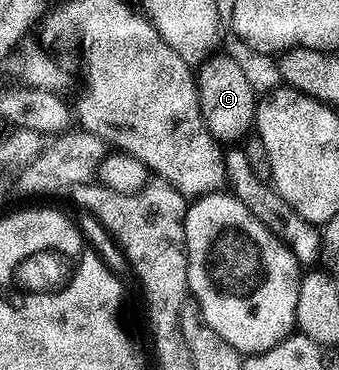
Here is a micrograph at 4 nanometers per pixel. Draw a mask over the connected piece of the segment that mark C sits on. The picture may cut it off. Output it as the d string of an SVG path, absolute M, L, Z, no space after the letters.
M209 54L196 67L202 120L206 122L206 127L215 140L234 139L230 141L238 141L238 138L241 140L247 134L246 130L254 127L256 94L254 95L254 87L250 84L245 69L232 56L218 54Z

